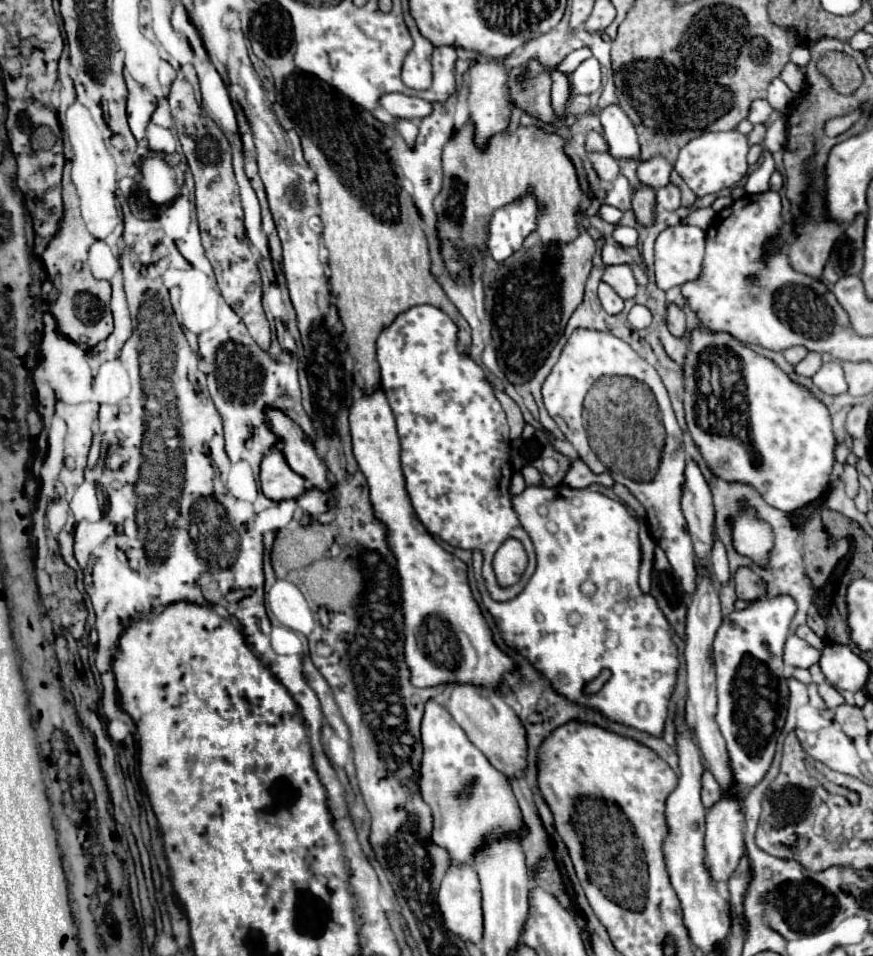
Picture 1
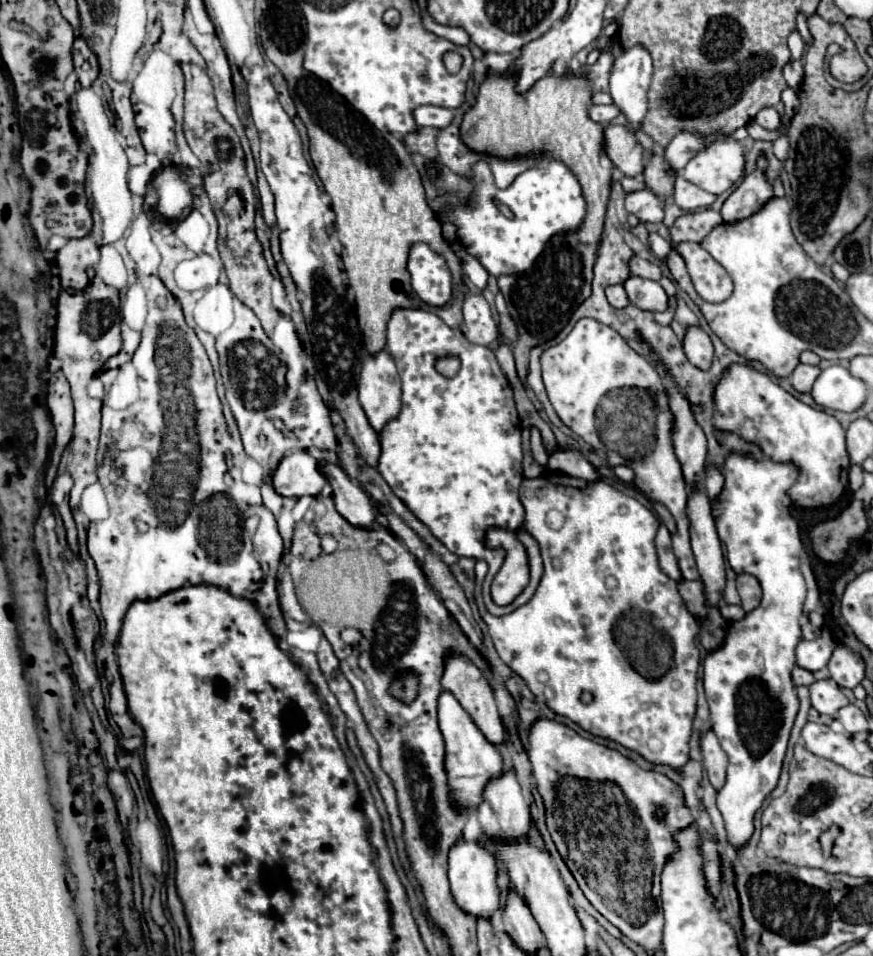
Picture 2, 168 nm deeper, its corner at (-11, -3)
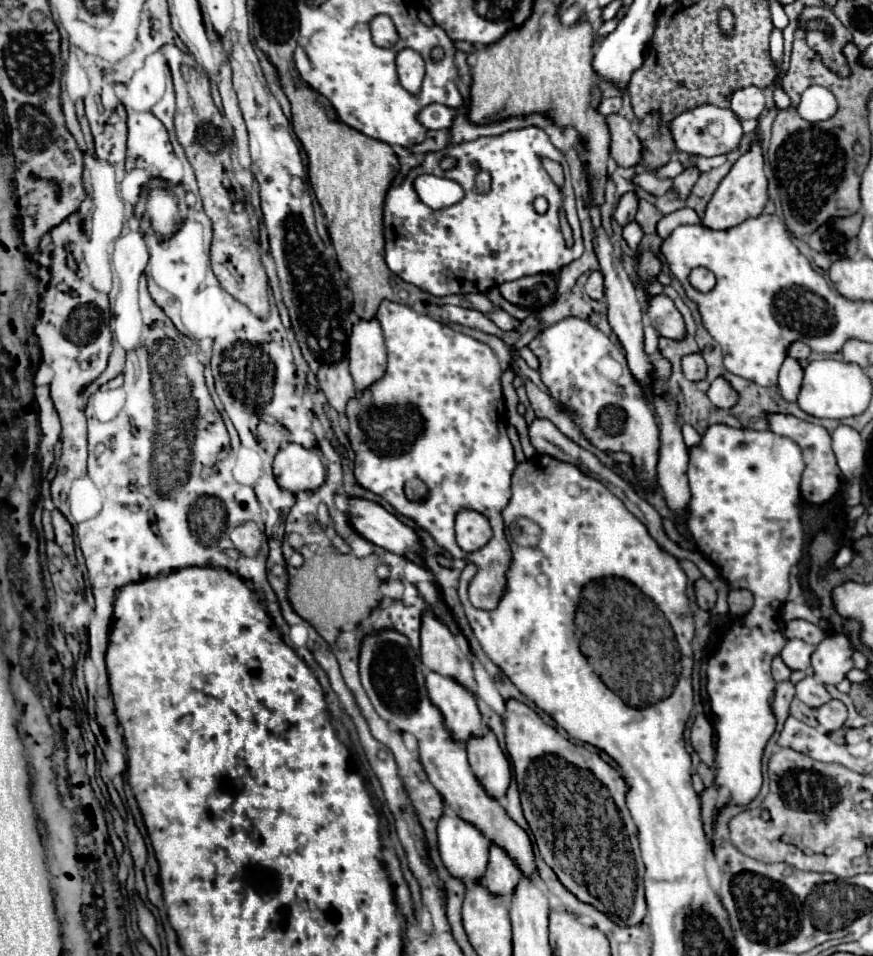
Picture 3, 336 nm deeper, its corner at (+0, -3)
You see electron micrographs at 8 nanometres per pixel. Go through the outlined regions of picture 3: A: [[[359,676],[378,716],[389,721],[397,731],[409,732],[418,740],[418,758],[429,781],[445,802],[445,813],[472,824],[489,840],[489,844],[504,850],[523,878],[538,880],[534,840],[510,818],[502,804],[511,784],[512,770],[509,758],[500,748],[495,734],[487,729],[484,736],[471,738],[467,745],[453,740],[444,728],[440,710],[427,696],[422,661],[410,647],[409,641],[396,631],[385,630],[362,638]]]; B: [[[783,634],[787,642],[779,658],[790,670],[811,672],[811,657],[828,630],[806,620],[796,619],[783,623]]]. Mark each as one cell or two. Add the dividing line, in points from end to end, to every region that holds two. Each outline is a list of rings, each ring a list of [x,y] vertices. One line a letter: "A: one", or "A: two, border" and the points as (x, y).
A: two, border (466, 745), (467, 762), (475, 779), (491, 797), (501, 802)
B: two, border (787, 639), (799, 638), (814, 645)

